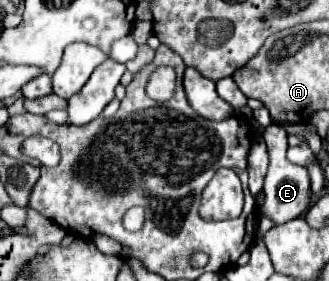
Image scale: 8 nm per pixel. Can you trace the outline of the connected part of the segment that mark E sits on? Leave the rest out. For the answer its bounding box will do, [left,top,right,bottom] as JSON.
[262,125,312,225]

